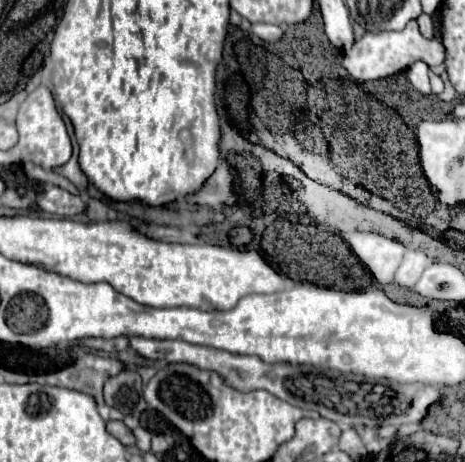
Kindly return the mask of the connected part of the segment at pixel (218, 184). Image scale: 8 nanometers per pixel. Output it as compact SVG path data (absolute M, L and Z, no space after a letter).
M223 161L219 169L205 181L203 189L191 195L185 195L185 201L195 205L209 205L209 207L221 207L221 205L233 205L237 199L231 195L231 173L227 175L229 165Z

